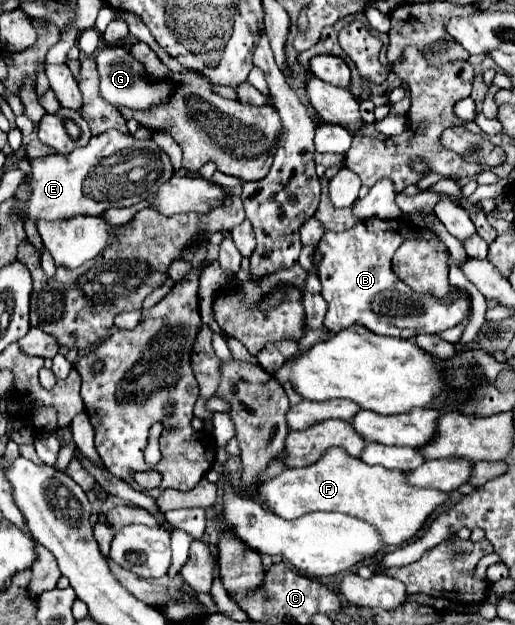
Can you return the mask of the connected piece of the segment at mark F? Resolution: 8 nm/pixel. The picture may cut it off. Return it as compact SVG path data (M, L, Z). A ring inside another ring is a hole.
M330 448L318 462L304 468L286 468L280 476L260 484L260 494L284 520L296 520L310 512L342 512L362 518L380 530L386 544L402 546L424 526L426 518L446 504L448 494L432 488L408 486L406 472L370 466L340 448Z

